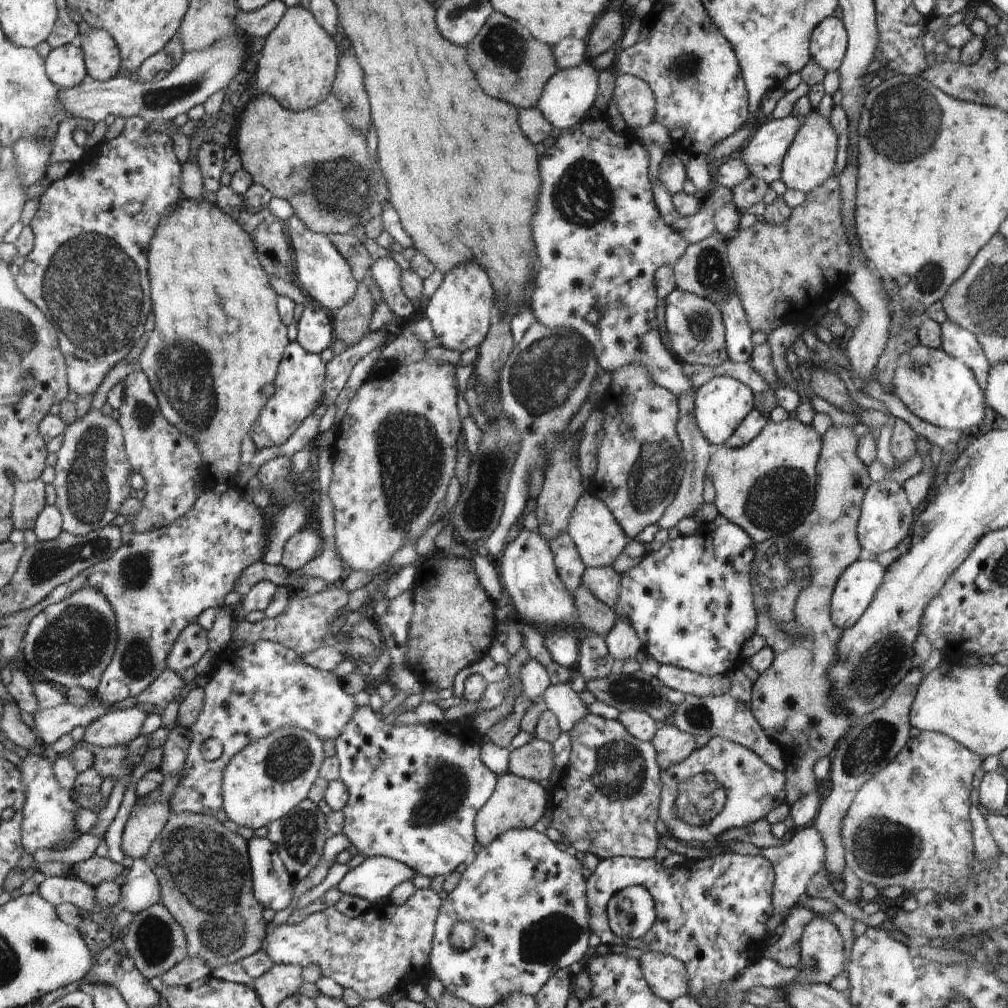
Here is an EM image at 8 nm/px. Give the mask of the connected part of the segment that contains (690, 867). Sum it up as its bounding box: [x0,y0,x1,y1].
[589,852,776,999]

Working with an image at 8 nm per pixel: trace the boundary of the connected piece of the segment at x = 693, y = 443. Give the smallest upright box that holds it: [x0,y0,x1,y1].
[656,390,712,530]

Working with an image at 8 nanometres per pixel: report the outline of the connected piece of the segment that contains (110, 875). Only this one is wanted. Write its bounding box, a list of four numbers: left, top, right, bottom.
[72,854,124,887]

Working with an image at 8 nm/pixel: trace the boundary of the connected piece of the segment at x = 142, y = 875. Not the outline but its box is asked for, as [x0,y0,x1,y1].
[121,858,162,915]

